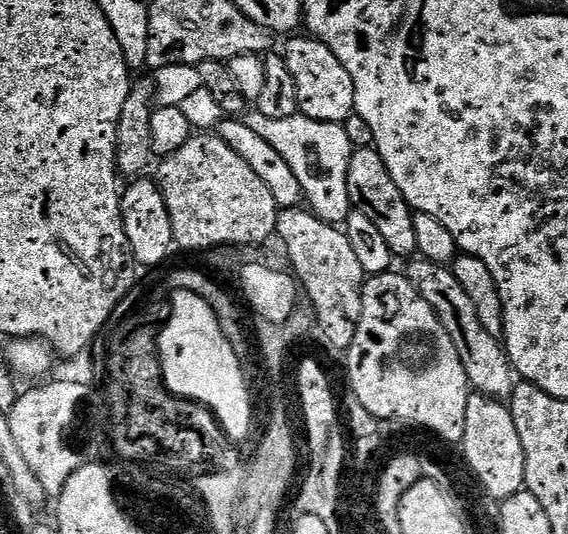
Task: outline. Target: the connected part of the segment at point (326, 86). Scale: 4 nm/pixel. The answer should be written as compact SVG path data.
M309 35L287 38L282 56L296 82L297 101L301 114L312 120L343 124L354 112L355 83L340 59L317 38Z

